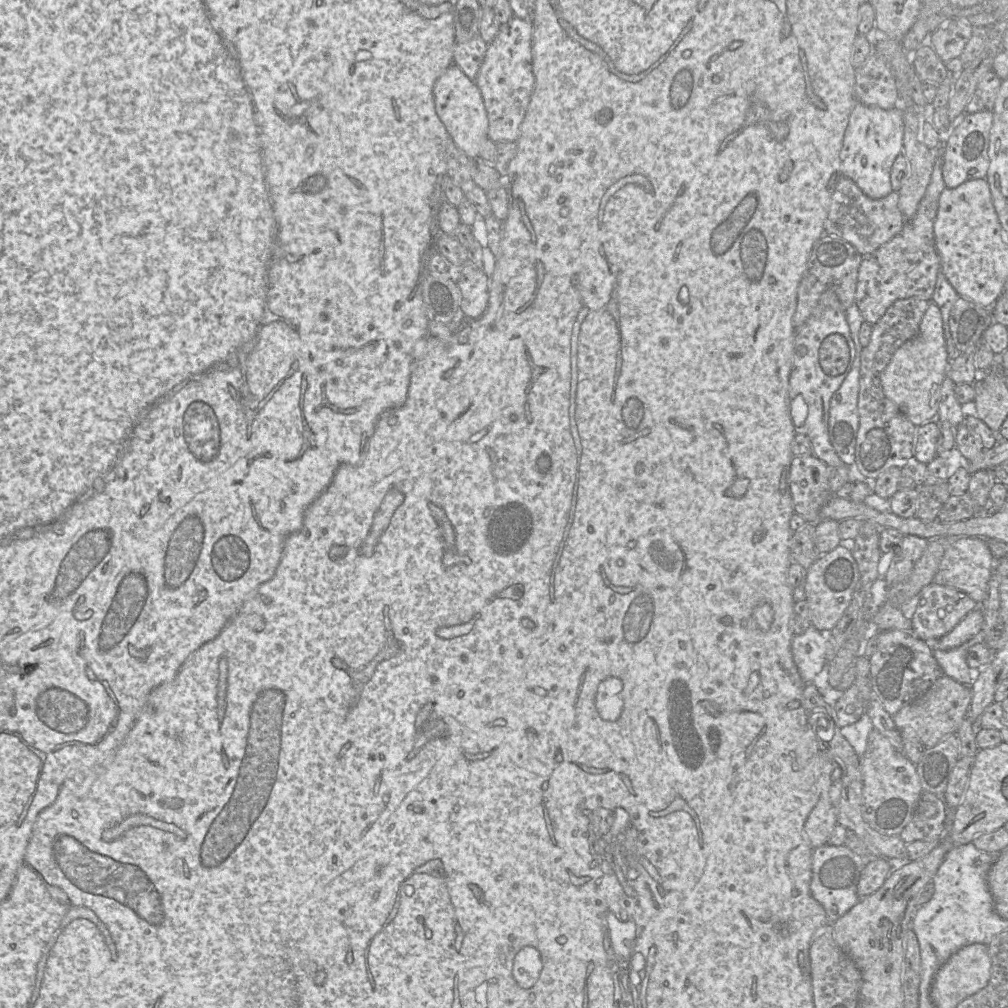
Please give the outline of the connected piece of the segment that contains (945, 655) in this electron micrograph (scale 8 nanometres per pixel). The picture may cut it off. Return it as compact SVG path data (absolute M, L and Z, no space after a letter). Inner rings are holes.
M971 639L949 650L933 649L933 656L941 667L943 675L951 677L964 685L971 686L975 679L975 670L968 666L966 656L969 647L976 642L982 642L982 640Z

